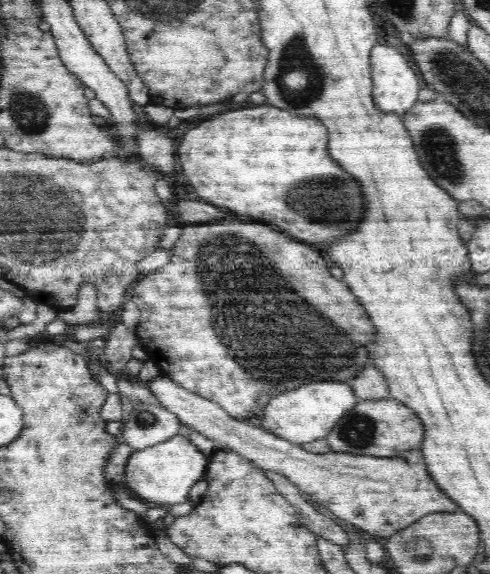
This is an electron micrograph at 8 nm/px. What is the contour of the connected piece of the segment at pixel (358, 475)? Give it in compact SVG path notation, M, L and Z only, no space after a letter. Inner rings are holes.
M163 375L158 376L158 378L154 378L152 382L141 383L146 389L148 389L158 400L160 400L160 405L163 408L166 408L169 412L172 412L179 420L180 423L186 424L189 428L192 428L194 431L198 431L200 434L206 436L206 438L210 438L215 440L219 446L228 447L231 451L242 455L242 457L248 459L250 462L262 467L264 470L272 470L283 476L286 476L287 480L290 480L291 484L294 484L296 488L299 489L300 492L305 493L306 496L310 496L316 503L323 505L326 509L332 511L338 518L342 518L342 520L346 520L346 522L350 522L358 529L369 533L372 537L381 536L382 538L386 538L387 536L392 536L396 531L402 530L407 526L410 526L413 522L416 522L422 516L429 515L434 512L454 512L454 510L458 510L458 508L454 508L454 502L448 498L448 496L442 496L442 492L438 492L438 486L434 484L434 480L430 480L430 474L426 472L426 464L422 464L422 451L408 449L404 454L398 454L394 457L384 457L384 456L370 456L369 454L356 453L356 456L352 456L352 454L346 454L346 452L336 452L329 451L328 454L310 454L310 452L306 451L299 444L294 444L289 440L286 440L278 435L272 435L270 432L266 432L266 429L258 428L256 423L246 422L246 421L238 421L233 417L230 417L220 406L211 402L207 398L204 398L202 395L198 393L193 393L187 391L186 388L179 387L178 383L174 383L174 380L167 379Z

